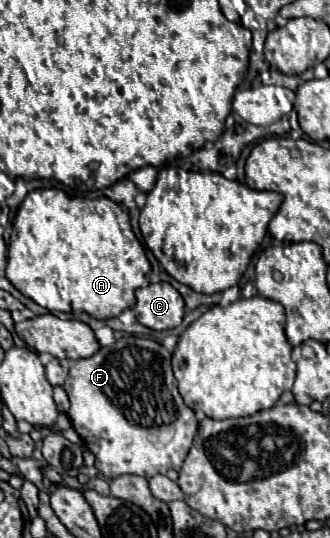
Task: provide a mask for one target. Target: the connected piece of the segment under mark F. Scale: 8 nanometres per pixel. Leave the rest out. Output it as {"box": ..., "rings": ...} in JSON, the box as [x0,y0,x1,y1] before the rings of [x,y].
{"box":[65,335,197,479],"rings":[[[131,335],[115,341],[113,347],[101,347],[93,357],[79,359],[71,365],[65,391],[71,401],[69,419],[89,451],[97,455],[97,469],[105,477],[113,479],[133,473],[151,479],[157,473],[165,475],[169,469],[181,469],[197,433],[197,417],[177,391],[177,381],[171,371],[171,353],[161,343]]]}

